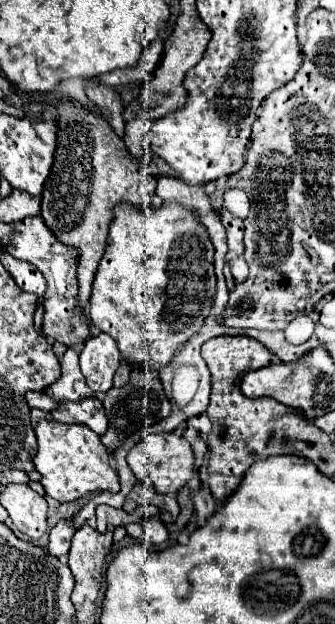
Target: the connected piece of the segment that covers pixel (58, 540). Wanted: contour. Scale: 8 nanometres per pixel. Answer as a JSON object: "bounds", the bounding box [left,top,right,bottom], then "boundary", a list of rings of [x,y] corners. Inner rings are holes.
{"bounds":[47,520,75,558],"boundary":[[[59,520],[49,534],[49,548],[47,552],[51,552],[53,556],[61,558],[63,554],[69,552],[71,548],[71,536],[75,534],[75,526],[71,524],[71,520]]]}

